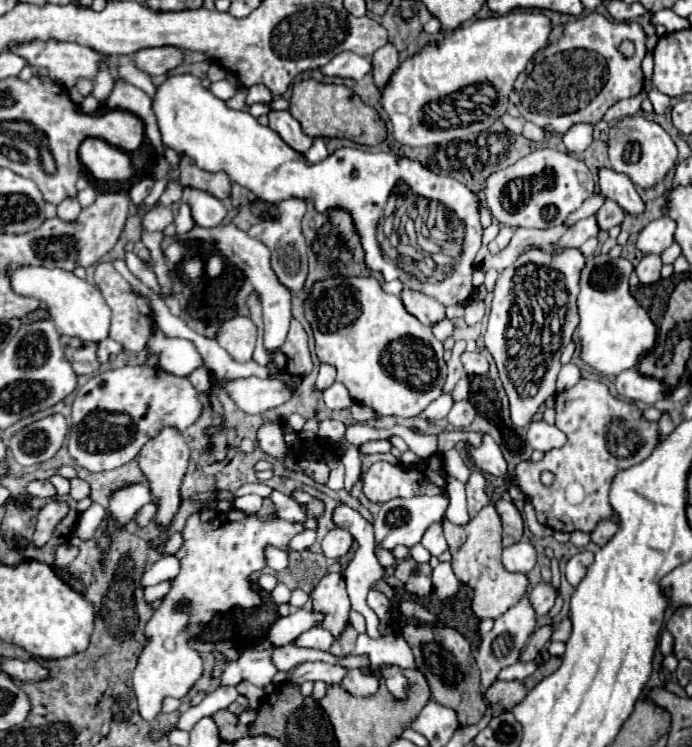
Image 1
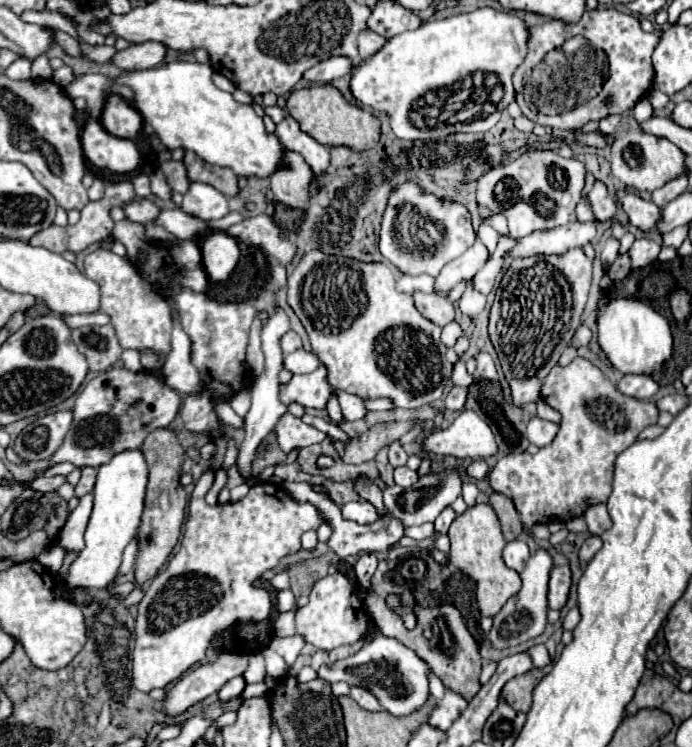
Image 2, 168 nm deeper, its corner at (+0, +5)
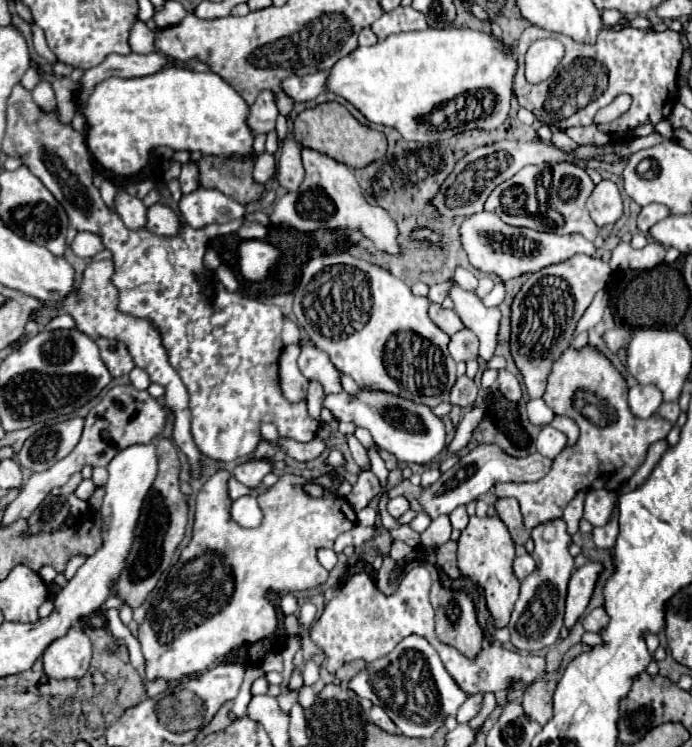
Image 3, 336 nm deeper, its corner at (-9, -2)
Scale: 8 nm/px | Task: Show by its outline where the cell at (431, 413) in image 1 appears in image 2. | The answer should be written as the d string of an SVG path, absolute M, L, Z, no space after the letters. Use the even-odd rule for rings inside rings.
M458 362L458 364L454 366L454 372L452 372L452 382L454 382L456 386L468 388L468 386L472 384L472 380L474 380L474 376L468 374L468 370L466 370L466 366L464 366L462 362Z

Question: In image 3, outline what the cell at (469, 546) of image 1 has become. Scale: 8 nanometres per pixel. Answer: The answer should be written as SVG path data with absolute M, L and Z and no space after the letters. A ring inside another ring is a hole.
M497 515L469 519L469 525L461 531L461 537L459 537L457 563L463 575L467 575L471 581L479 583L485 589L487 609L491 611L495 627L507 627L513 605L519 597L521 583L513 573L513 559L515 559L515 543L505 523Z

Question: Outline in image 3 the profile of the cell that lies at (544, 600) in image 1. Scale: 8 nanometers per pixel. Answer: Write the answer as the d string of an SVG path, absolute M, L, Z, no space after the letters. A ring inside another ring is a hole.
M587 563L573 571L567 587L567 601L565 601L565 627L571 629L583 609L587 607L597 575L601 571L601 563Z

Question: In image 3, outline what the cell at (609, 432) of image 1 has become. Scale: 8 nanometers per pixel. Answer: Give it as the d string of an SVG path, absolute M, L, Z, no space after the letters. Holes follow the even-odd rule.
M589 345L583 351L577 351L571 347L571 351L565 351L559 359L559 363L555 363L549 379L547 379L547 391L543 395L543 401L553 409L555 415L567 415L571 417L577 425L579 425L579 439L575 445L565 447L553 461L549 473L539 479L539 481L531 481L531 483L497 483L495 485L495 495L497 497L515 497L521 505L521 513L523 513L523 521L525 527L531 531L533 527L559 519L563 517L563 511L567 507L567 503L581 491L587 489L607 489L617 493L629 479L631 475L641 467L641 463L645 461L645 453L647 447L651 443L655 443L657 439L665 439L671 423L667 419L663 419L659 413L651 415L649 419L639 419L631 413L629 403L627 403L627 383L621 377L621 373L611 365L611 361L607 357L603 357L601 353L597 353L595 349L591 349Z

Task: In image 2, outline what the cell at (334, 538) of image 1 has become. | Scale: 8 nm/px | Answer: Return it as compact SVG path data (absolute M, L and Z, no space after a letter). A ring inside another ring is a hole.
M284 482L282 484L298 502L312 502L314 506L318 506L322 518L334 528L334 534L332 538L328 540L328 546L330 550L334 550L340 558L346 558L350 554L360 554L360 552L386 552L390 550L394 544L398 544L398 540L404 536L404 524L402 520L394 520L394 516L382 516L378 518L374 524L358 524L358 522L352 522L352 520L346 520L342 518L342 512L340 508L330 500L330 498L324 498L322 494L316 494L310 484L304 484L304 482Z

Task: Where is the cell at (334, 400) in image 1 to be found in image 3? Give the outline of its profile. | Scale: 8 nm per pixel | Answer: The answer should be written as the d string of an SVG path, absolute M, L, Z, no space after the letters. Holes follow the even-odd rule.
M353 433L347 435L347 445L349 445L349 451L351 451L353 459L357 461L357 465L359 465L359 467L367 467L367 465L369 465L369 461L367 461L367 451L365 451L365 447L359 443L359 439L357 439Z

